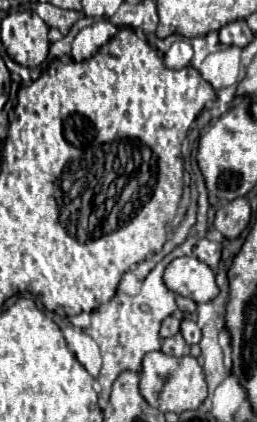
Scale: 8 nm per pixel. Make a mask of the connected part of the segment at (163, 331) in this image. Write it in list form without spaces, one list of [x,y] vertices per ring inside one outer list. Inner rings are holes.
[[[168,316],[162,326],[160,326],[160,336],[162,338],[168,338],[168,336],[174,336],[180,332],[180,320],[174,318],[174,316]]]

